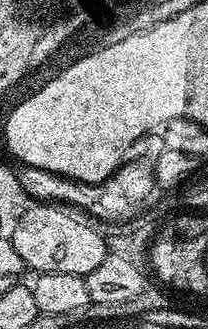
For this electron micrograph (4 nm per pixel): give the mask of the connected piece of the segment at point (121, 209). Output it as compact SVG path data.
M141 160L122 163L121 167L107 180L99 183L75 181L73 178L63 177L61 174L52 173L47 169L24 164L16 169L16 173L23 190L32 201L53 201L70 207L77 206L87 212L91 218L108 223L122 223L142 217L163 195L154 165Z

